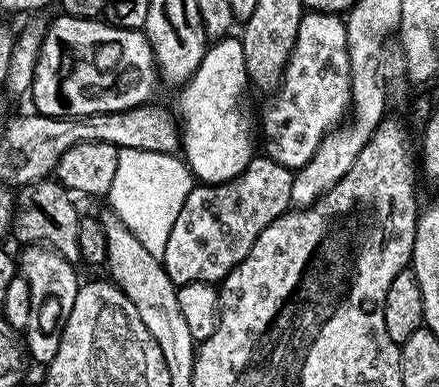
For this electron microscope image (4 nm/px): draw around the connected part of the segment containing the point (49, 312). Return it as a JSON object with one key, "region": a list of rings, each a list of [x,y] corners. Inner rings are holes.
{"region":[[[28,245],[18,255],[18,271],[30,285],[30,325],[26,332],[26,351],[40,365],[54,361],[74,297],[78,297],[81,280],[76,280],[77,268],[47,245]]]}

